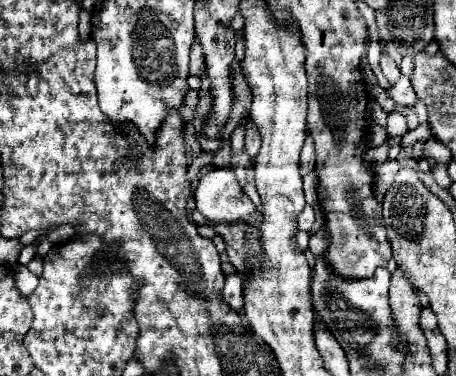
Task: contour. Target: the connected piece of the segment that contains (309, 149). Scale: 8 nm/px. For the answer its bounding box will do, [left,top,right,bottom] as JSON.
[300,133,316,176]

